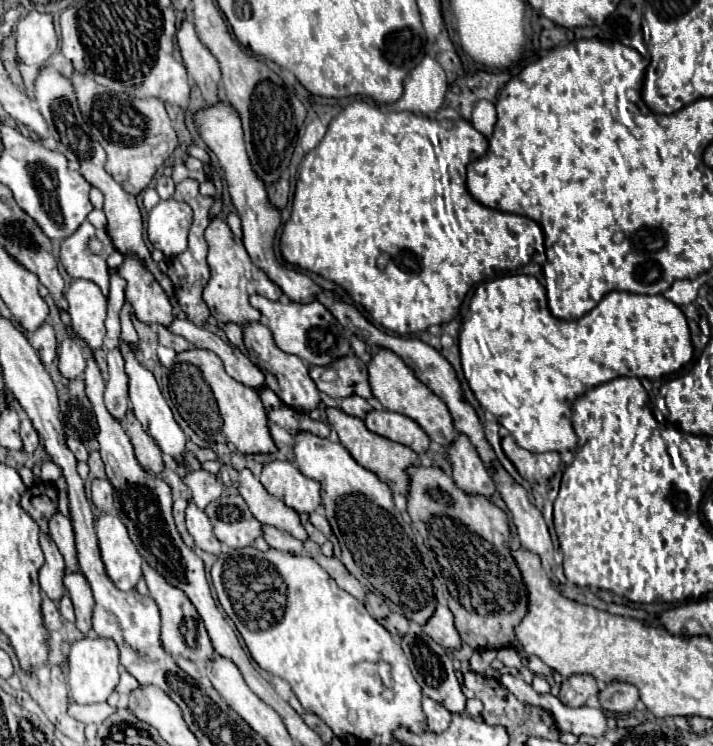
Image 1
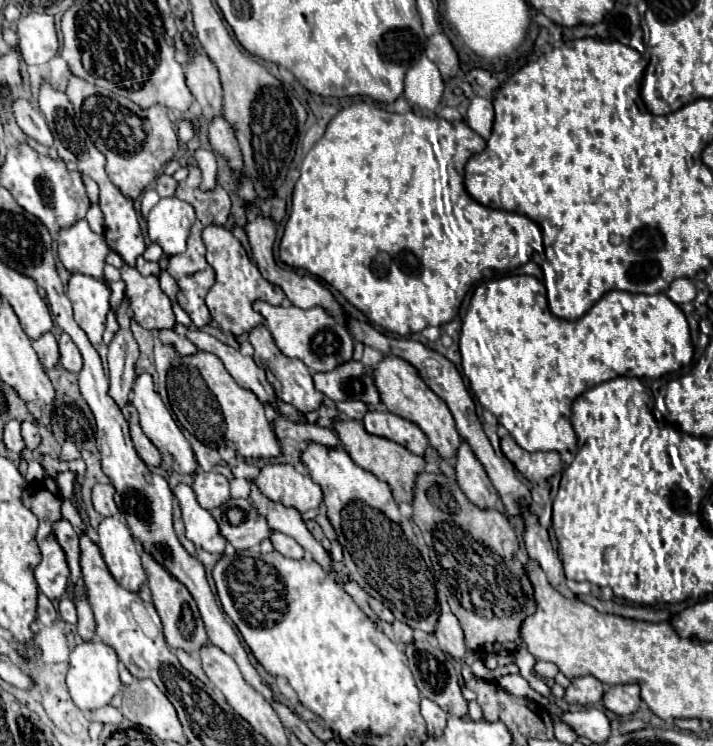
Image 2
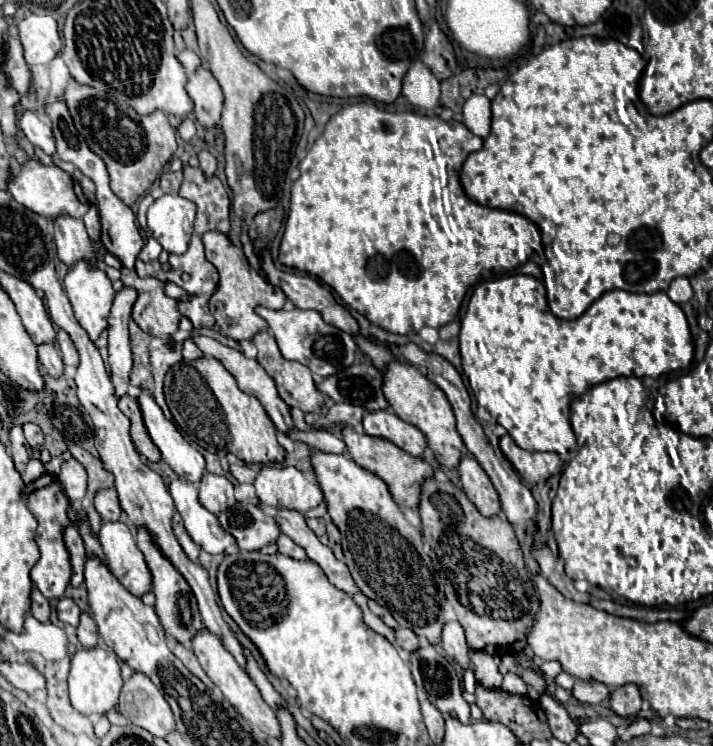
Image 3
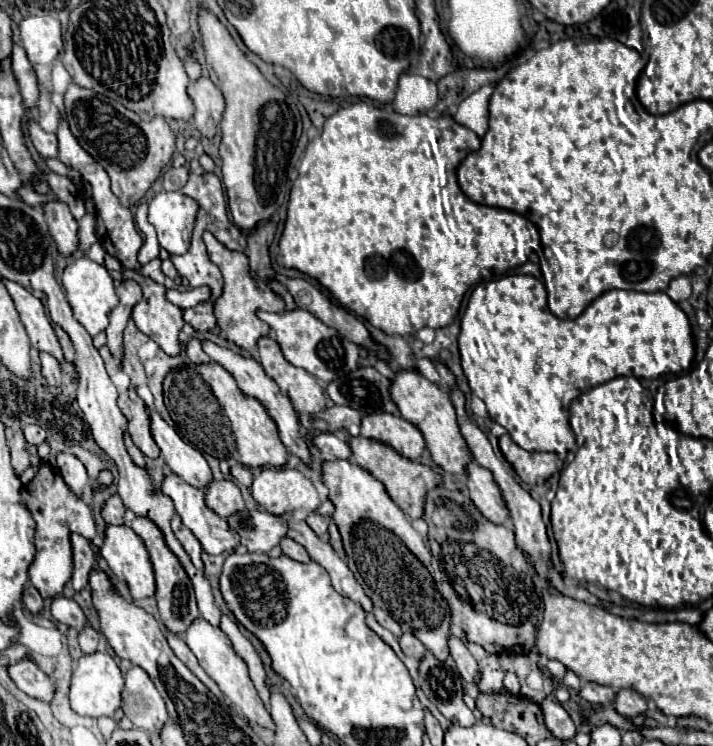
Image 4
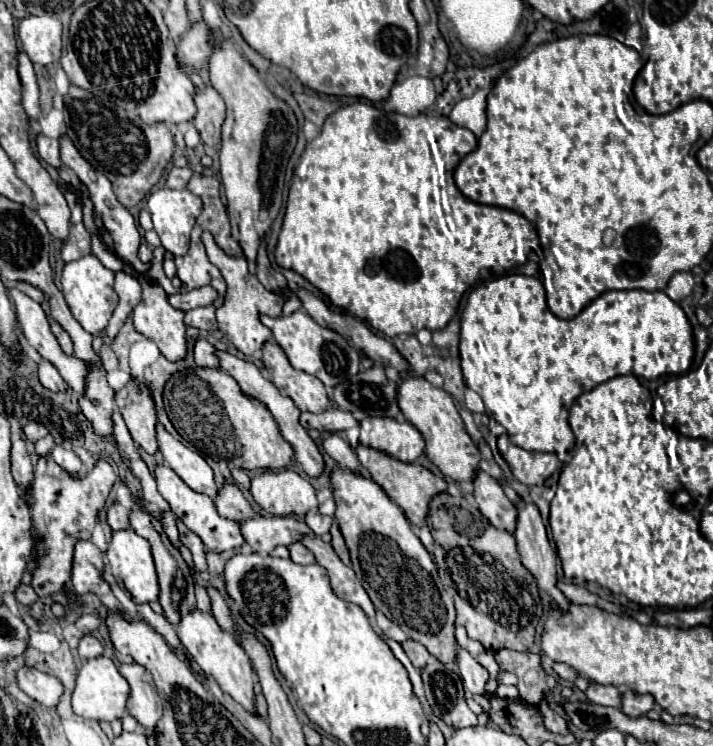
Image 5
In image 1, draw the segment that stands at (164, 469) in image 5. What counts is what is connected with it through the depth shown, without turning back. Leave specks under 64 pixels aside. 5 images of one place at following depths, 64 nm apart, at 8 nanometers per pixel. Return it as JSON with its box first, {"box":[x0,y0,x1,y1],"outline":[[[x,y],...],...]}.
{"box":[186,498,222,554],"outline":[[[188,498],[186,526],[188,526],[188,532],[190,532],[190,536],[194,538],[194,544],[196,544],[198,548],[202,548],[204,552],[210,552],[210,554],[220,554],[222,542],[214,536],[214,528],[212,528],[212,522],[208,520],[206,512],[200,510],[200,508],[192,502],[192,498]]]}

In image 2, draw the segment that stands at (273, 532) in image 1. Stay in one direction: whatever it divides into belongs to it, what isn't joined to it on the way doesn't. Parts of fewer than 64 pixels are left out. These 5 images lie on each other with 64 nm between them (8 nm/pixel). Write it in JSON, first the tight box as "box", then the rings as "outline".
{"box":[270,532,306,558],"outline":[[[274,532],[270,540],[282,556],[288,556],[288,558],[304,558],[306,556],[304,548],[300,548],[300,544],[296,540],[292,540],[290,536],[286,536],[282,532]]]}

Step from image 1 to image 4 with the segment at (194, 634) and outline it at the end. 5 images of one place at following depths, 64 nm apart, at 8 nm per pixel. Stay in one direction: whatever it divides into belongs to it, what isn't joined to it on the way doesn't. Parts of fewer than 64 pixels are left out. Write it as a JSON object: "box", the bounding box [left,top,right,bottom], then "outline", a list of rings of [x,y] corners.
{"box":[130,516,198,634],"outline":[[[134,516],[130,526],[140,538],[144,538],[148,554],[150,554],[150,560],[154,564],[154,572],[156,572],[156,602],[158,602],[158,610],[160,610],[160,620],[170,632],[184,634],[188,624],[198,618],[198,608],[196,608],[192,582],[188,580],[188,574],[184,572],[180,560],[164,544],[164,534],[160,532],[160,528],[156,528],[156,524],[152,524],[152,520],[148,520],[144,516]]]}

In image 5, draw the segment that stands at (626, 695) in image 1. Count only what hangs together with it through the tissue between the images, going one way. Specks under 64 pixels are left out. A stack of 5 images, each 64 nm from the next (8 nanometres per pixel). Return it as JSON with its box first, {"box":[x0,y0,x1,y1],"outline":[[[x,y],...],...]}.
{"box":[622,690,654,716],"outline":[[[624,690],[622,694],[622,710],[628,716],[644,716],[654,708],[654,698],[650,694],[636,694],[632,690]]]}

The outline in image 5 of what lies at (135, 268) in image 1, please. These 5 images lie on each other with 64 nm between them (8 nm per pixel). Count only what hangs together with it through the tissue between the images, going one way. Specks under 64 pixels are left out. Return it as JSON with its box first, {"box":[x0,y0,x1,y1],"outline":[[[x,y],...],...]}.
{"box":[132,280,188,362],"outline":[[[140,280],[142,284],[142,300],[140,304],[134,308],[132,312],[132,320],[134,320],[134,328],[144,334],[146,338],[150,338],[162,352],[164,358],[168,358],[170,362],[178,362],[186,358],[188,352],[188,344],[186,344],[186,326],[184,326],[184,312],[176,310],[170,306],[166,292],[160,286],[152,286],[146,280]]]}

